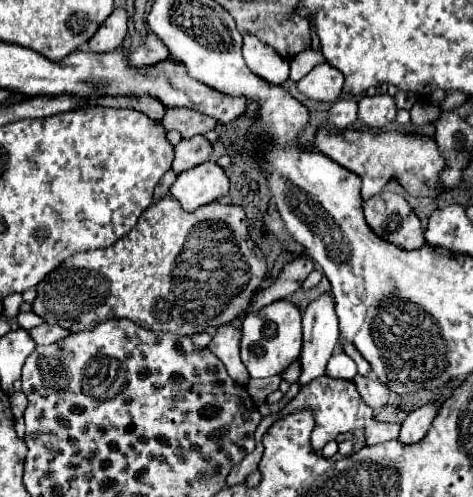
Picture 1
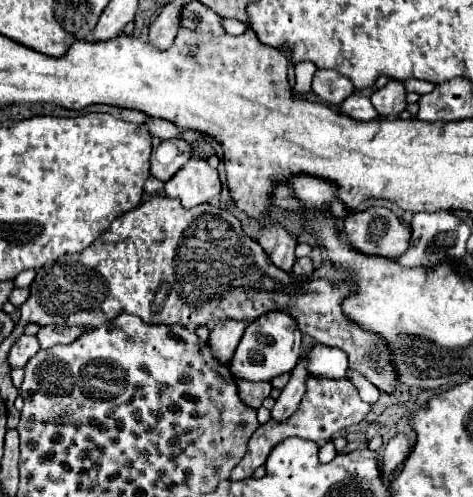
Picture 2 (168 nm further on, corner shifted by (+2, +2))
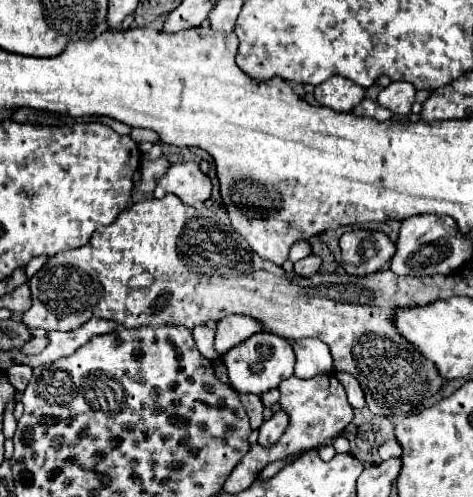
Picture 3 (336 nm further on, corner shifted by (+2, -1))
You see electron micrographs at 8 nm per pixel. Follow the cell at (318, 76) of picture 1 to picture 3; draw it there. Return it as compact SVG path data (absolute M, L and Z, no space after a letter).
M337 75L315 87L315 99L321 105L337 111L351 111L363 99L363 95L365 89L361 85Z

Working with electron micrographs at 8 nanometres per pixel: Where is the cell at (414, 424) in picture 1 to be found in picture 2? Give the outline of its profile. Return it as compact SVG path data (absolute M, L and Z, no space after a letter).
M397 434L389 440L389 444L385 446L383 458L381 458L381 478L387 478L389 474L395 472L395 468L399 464L403 464L403 460L409 454L409 440L403 434Z

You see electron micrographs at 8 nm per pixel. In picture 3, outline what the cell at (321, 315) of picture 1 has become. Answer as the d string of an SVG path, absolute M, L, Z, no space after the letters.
M279 409L277 413L273 413L273 417L269 421L265 421L259 427L259 443L261 445L273 445L281 439L281 435L285 433L289 425L289 415L285 409Z

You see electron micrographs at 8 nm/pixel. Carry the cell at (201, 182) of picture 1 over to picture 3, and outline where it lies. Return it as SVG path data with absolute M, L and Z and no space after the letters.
M187 161L169 167L155 187L155 197L163 199L167 193L173 193L185 205L201 205L211 197L211 189L211 179L201 173L199 163Z

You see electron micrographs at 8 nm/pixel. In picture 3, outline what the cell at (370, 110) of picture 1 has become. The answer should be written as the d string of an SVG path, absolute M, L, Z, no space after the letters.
M393 81L389 87L385 87L379 93L377 103L387 107L393 115L407 115L411 111L413 97L415 97L415 87L411 83Z

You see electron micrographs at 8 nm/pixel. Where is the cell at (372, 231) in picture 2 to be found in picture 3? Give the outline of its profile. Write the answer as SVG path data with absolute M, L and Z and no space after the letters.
M355 229L341 237L343 267L349 275L363 277L383 269L395 251L395 241L391 241L383 231Z

